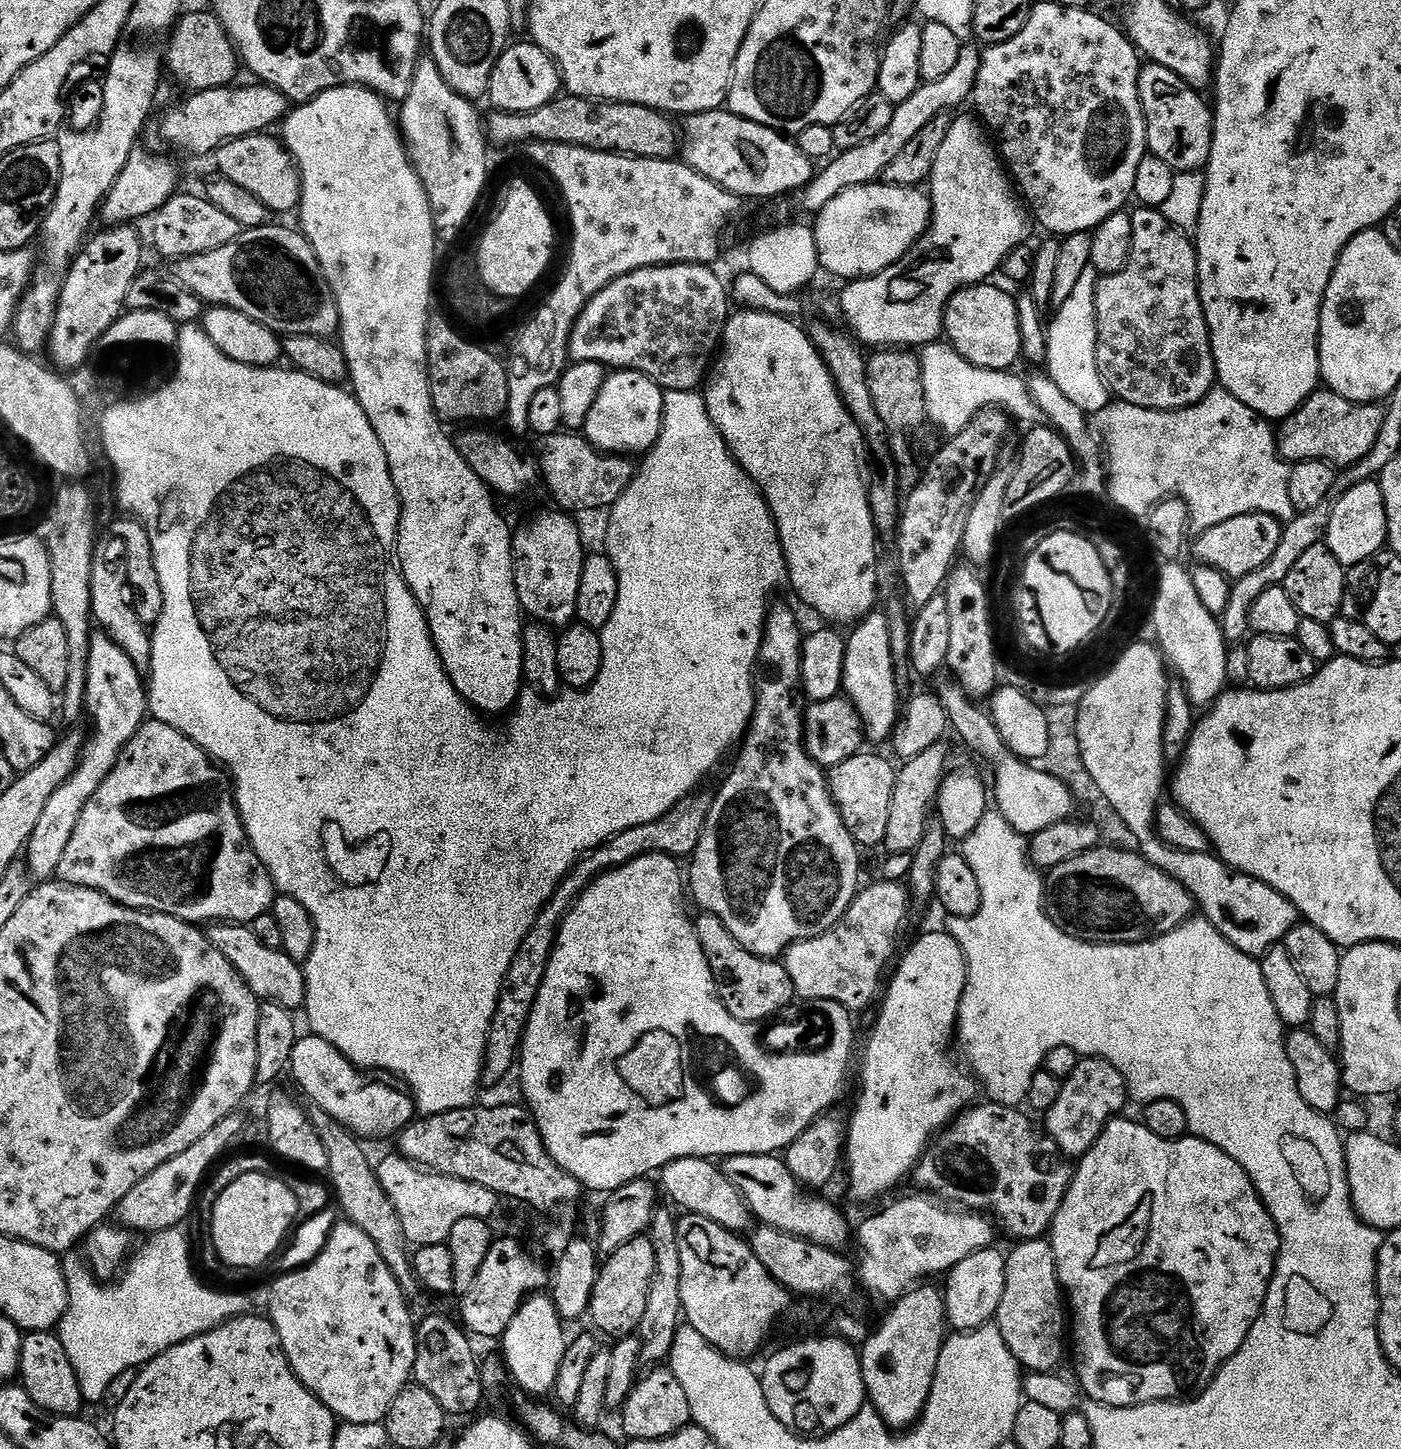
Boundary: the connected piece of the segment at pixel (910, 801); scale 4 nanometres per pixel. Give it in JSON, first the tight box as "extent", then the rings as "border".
{"extent":[883,743,950,853],"border":[[[943,743],[930,746],[930,750],[918,754],[918,758],[907,761],[897,771],[894,798],[890,798],[890,818],[886,825],[886,838],[883,843],[883,847],[888,848],[889,853],[911,853],[918,846],[918,842],[922,842],[922,834],[934,812],[935,798],[950,768],[948,752],[944,747]]]}

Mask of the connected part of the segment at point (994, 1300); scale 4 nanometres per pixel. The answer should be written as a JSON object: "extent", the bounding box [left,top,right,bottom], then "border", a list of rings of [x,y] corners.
{"extent":[942,1247,1006,1332],"border":[[[995,1247],[978,1250],[963,1262],[958,1262],[947,1273],[942,1284],[944,1293],[944,1315],[949,1329],[956,1332],[973,1332],[984,1324],[995,1321],[998,1305],[1002,1303],[1002,1290],[1006,1290],[1006,1256]]]}

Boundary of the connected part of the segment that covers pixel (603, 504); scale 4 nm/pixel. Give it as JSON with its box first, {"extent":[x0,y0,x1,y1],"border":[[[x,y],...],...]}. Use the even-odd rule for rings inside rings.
{"extent":[539,430,638,514],"border":[[[572,430],[558,431],[552,436],[543,437],[539,443],[539,479],[544,479],[545,486],[552,491],[552,500],[556,503],[553,505],[569,514],[596,512],[599,508],[611,509],[638,471],[637,465],[629,457],[597,452],[583,435]]]}

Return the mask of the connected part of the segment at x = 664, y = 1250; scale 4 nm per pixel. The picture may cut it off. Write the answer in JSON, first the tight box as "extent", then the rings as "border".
{"extent":[638,1206,682,1366],"border":[[[664,1206],[657,1207],[646,1233],[647,1240],[654,1246],[656,1273],[650,1282],[650,1294],[646,1294],[646,1314],[642,1314],[638,1329],[640,1363],[644,1366],[660,1366],[671,1357],[674,1338],[682,1323],[682,1250],[676,1222],[677,1217],[671,1216]]]}

